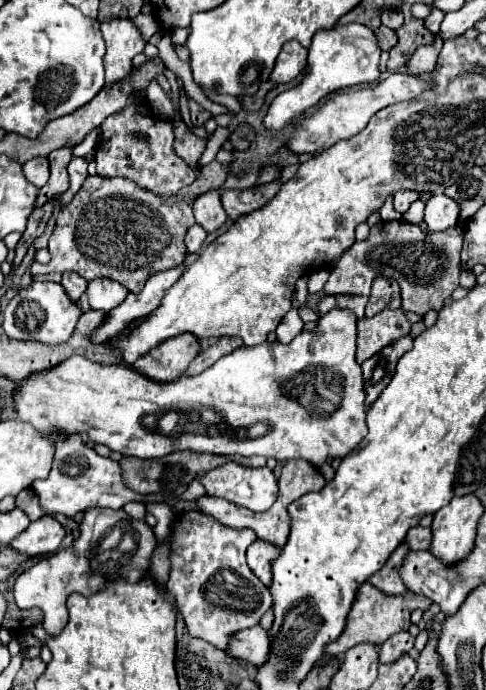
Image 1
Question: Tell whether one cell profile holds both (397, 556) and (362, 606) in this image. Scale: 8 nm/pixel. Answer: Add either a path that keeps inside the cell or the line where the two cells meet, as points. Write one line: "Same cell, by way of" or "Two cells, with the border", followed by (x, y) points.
Two cells, with the border (367, 582), (373, 585), (373, 587), (379, 589), (380, 592), (383, 592), (385, 595), (388, 596), (404, 595), (408, 590)

